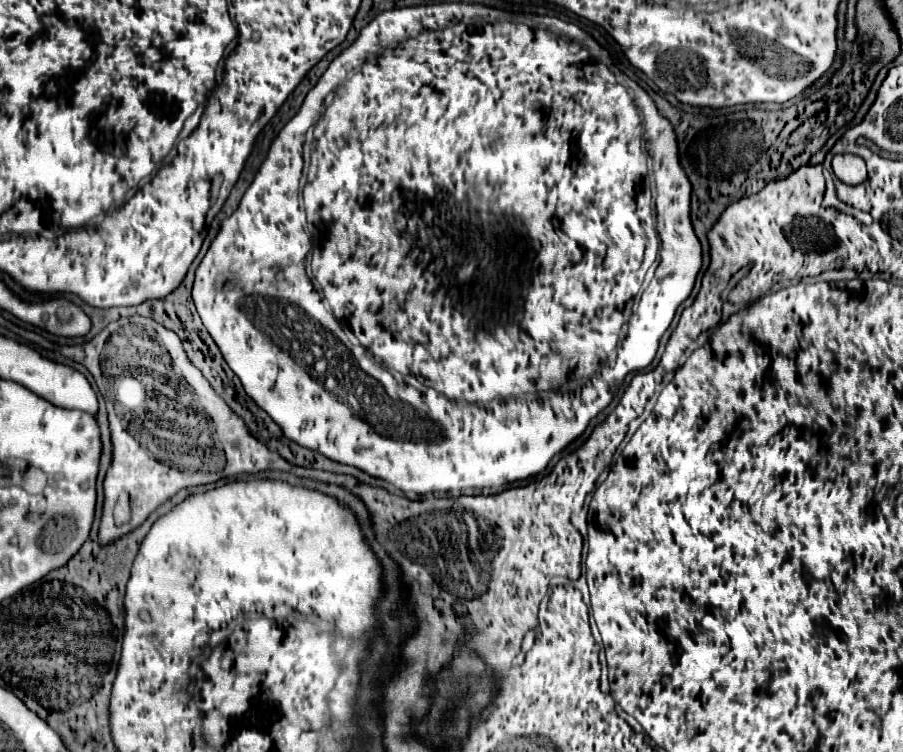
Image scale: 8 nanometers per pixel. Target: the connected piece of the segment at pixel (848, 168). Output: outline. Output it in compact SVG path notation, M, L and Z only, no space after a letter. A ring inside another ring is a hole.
M835 154L833 172L843 184L849 184L849 186L859 186L867 180L865 160L857 154Z

